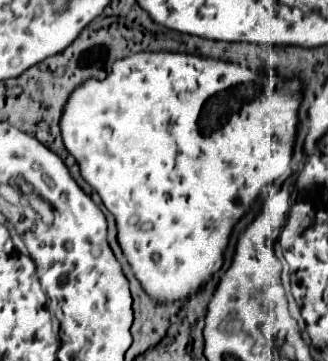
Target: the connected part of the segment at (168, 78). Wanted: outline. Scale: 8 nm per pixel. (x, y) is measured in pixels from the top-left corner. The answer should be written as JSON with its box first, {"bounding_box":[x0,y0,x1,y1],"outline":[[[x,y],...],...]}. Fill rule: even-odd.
{"bounding_box":[60,51,306,305],"outline":[[[140,51],[128,55],[126,59],[118,59],[106,79],[102,81],[86,79],[70,93],[62,109],[60,133],[62,133],[64,147],[68,147],[68,153],[80,165],[80,173],[84,181],[102,197],[106,209],[114,215],[118,227],[118,245],[126,255],[142,289],[146,291],[148,297],[154,299],[156,305],[186,301],[192,299],[196,293],[200,293],[200,289],[220,271],[224,263],[224,251],[228,247],[234,225],[250,211],[252,203],[260,197],[266,185],[278,181],[282,175],[288,175],[290,161],[294,155],[294,141],[298,133],[298,111],[304,99],[302,93],[306,89],[306,83],[300,77],[286,79],[280,73],[274,75],[268,73],[268,79],[258,79],[258,77],[260,73],[254,71],[252,75],[252,69],[246,65],[210,59],[206,55],[202,57],[202,55],[172,53],[172,51]]]}

